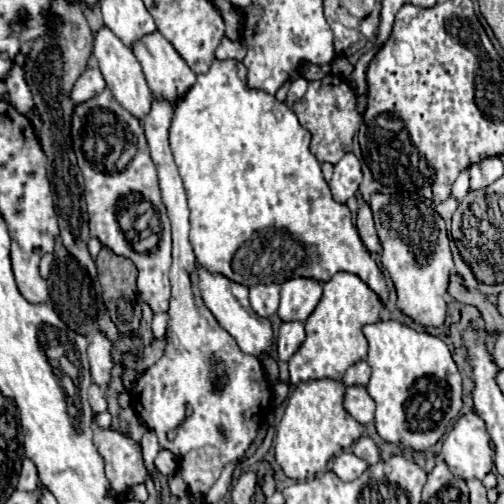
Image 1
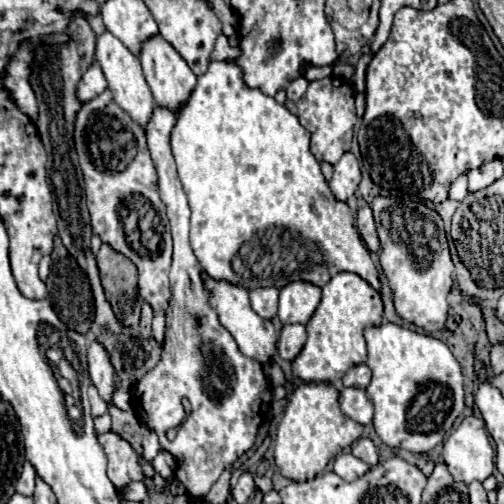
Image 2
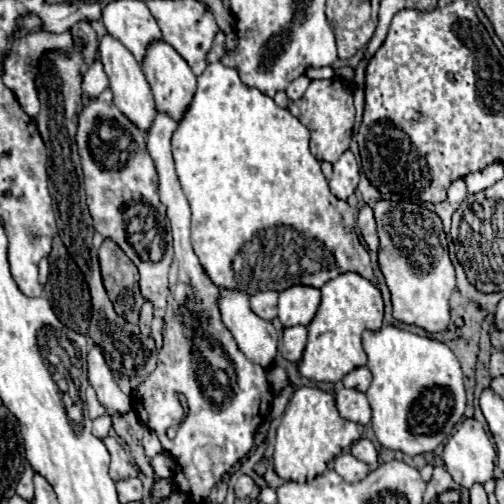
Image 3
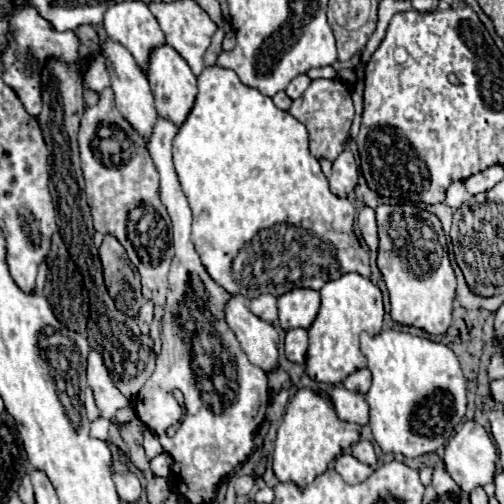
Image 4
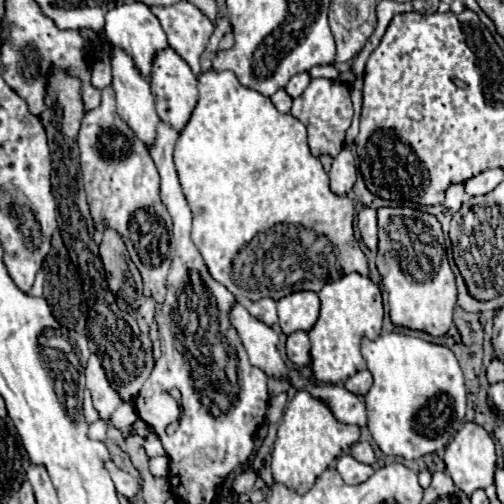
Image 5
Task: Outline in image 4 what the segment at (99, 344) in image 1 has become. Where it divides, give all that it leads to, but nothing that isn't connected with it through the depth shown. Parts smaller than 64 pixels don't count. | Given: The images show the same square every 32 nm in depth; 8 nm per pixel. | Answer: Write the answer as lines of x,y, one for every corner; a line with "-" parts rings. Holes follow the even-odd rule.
90,352
86,376
88,376
88,386
94,392
94,400
96,400
96,406
100,410
102,418
112,418
116,410
130,404
120,394
120,390
114,386
114,382
110,380
110,374
108,374
108,370
102,362
102,356
98,352

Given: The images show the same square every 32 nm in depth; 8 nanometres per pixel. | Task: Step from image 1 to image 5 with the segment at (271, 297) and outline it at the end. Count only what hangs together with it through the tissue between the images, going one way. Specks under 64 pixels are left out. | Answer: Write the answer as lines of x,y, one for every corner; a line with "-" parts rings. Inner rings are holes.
262,298
258,302
252,302
248,306
248,312
252,312
252,316
256,316
256,320
268,324
268,326
274,326
278,322
278,316
276,316
276,302
272,298

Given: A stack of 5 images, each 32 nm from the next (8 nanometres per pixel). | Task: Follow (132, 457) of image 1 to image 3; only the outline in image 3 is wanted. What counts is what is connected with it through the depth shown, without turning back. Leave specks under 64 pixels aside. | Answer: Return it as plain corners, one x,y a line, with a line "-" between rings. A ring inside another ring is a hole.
104,438
102,440
112,456
112,462
110,462
110,476
116,480
116,478
128,478
128,476
136,476
138,474
138,466
134,464
134,458
128,450
128,446
122,446
120,442
116,442
114,438

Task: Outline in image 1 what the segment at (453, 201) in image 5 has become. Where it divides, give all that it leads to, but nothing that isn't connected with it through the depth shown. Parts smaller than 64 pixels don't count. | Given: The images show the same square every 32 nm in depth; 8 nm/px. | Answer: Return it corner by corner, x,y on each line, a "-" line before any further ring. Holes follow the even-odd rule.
464,170
456,182
452,184
452,196
454,198
464,198
468,194
468,170

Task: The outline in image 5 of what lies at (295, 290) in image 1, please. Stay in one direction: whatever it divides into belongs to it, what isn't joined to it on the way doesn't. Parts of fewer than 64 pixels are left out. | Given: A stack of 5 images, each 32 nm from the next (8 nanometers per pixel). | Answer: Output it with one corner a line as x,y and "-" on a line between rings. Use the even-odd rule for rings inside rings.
294,292
278,302
278,318
284,334
298,330
310,332
318,320
320,300
316,292

